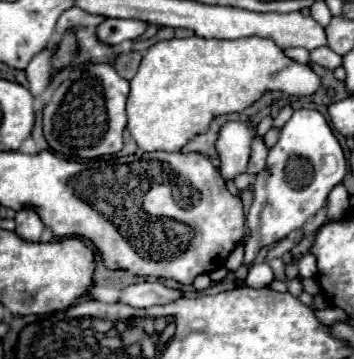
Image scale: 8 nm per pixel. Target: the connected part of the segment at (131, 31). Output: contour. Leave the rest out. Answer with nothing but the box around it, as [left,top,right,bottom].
[96,19,148,45]

